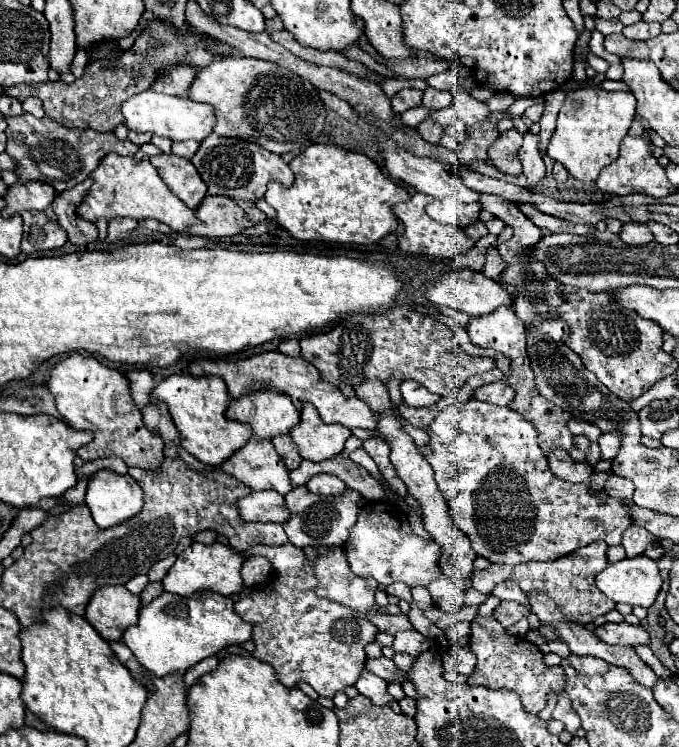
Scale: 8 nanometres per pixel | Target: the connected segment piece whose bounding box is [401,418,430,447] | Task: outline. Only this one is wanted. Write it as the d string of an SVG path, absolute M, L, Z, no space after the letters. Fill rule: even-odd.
M402 418L401 425L403 426L403 428L405 428L405 431L413 438L413 440L415 440L417 446L422 447L429 442L430 437L424 429L411 426L407 421L403 420Z

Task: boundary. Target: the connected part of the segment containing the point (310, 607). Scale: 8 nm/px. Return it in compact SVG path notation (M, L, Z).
M291 542L283 546L256 546L256 555L266 557L275 576L263 588L245 590L235 602L235 612L253 626L253 656L275 668L275 676L287 688L307 682L319 696L333 698L355 684L365 668L365 646L375 642L377 628L357 618L349 608L309 594L316 585L306 585L306 561L303 550L297 553Z

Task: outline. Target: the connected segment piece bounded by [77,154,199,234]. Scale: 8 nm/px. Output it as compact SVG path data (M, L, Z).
M107 154L95 172L91 172L91 178L95 178L89 194L85 196L85 202L77 208L77 214L83 220L97 222L99 218L105 218L107 222L113 218L135 218L135 220L159 220L167 224L173 232L187 232L189 226L197 224L197 216L193 210L189 210L177 196L171 194L171 190L161 180L155 166L149 162L149 158L143 158L141 162L135 162L131 156L117 156Z

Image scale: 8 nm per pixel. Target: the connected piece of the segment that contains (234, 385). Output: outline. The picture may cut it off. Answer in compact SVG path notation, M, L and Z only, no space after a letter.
M263 352L243 360L195 360L191 362L189 370L195 376L205 374L223 378L231 398L241 398L249 392L275 390L287 394L297 410L301 410L305 402L311 402L319 410L319 416L325 424L341 424L345 428L367 428L367 430L375 430L377 424L377 414L373 414L369 406L365 406L365 402L361 402L359 398L345 398L341 390L333 390L333 386L321 382L317 368L305 362L303 358L289 358L283 356L281 352Z

